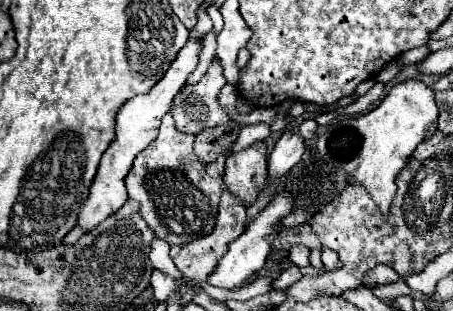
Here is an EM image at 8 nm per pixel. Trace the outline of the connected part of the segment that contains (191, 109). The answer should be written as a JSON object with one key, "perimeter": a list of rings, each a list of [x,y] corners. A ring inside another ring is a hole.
{"perimeter":[[[214,60],[204,78],[194,86],[184,86],[172,102],[176,128],[184,134],[198,134],[204,128],[230,122],[232,118],[218,104],[218,92],[226,84],[222,66]]]}

